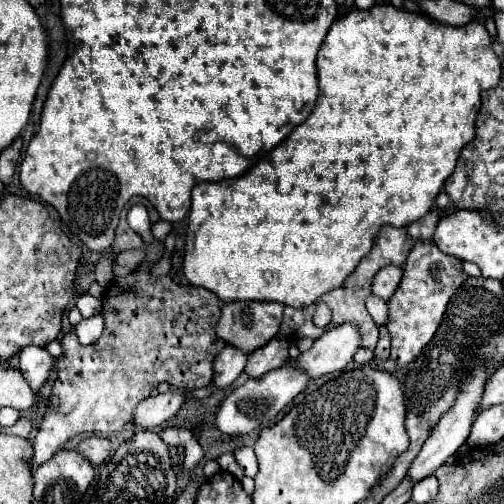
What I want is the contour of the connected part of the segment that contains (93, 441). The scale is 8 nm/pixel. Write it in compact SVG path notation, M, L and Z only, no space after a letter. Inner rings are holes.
M89 437L77 445L77 451L87 457L91 465L101 465L111 453L111 441L105 437Z

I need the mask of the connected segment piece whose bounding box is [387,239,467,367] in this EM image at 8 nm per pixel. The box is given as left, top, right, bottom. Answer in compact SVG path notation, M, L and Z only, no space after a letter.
M433 239L415 243L403 267L405 269L403 279L397 291L387 301L387 307L389 307L387 329L391 333L391 359L399 367L415 361L415 357L419 357L423 347L433 339L435 331L441 325L441 319L451 295L467 279L467 275L461 271L461 261L457 257L445 255L431 241Z

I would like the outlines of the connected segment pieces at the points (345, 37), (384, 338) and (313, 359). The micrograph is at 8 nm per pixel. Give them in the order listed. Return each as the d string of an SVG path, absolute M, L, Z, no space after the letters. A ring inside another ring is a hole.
M375 5L367 11L353 9L345 17L337 19L329 29L319 53L317 53L317 79L319 97L311 115L293 129L293 133L271 149L263 159L259 159L243 177L221 183L199 183L191 191L191 211L189 227L185 237L185 257L183 273L191 285L205 287L213 291L223 303L231 301L277 301L289 307L309 307L323 293L343 285L343 281L355 271L359 261L367 257L373 241L383 225L405 227L421 219L435 203L445 179L455 171L455 159L461 149L475 137L475 117L481 107L481 91L499 85L501 81L501 61L493 51L491 37L483 23L471 21L465 27L441 25L427 15L417 15L405 9L395 9L393 5Z
M379 327L379 343L375 349L377 359L389 359L389 333L385 327Z
M343 323L335 329L327 329L309 351L299 359L291 359L291 365L305 369L311 377L321 377L331 371L341 371L361 347L361 331L357 325Z

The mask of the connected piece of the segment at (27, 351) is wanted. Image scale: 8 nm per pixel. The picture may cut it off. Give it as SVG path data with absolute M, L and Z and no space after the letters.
M27 345L25 349L21 349L19 359L21 359L21 373L25 375L27 383L31 385L31 389L39 391L47 383L55 359L49 355L47 349L37 345Z

